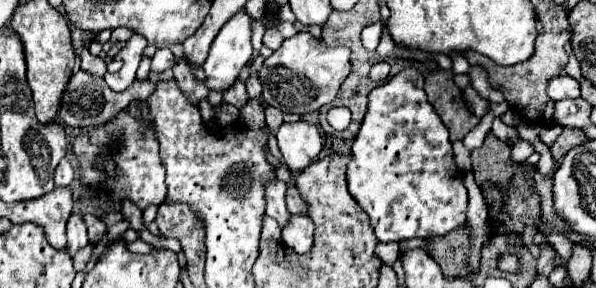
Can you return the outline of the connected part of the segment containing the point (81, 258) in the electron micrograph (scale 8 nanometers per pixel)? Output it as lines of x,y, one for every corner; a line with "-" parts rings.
88,244
86,247
78,251
77,254
72,258
76,272
83,271
84,267
86,267
87,263
90,261
93,250
93,247
90,245
91,244

